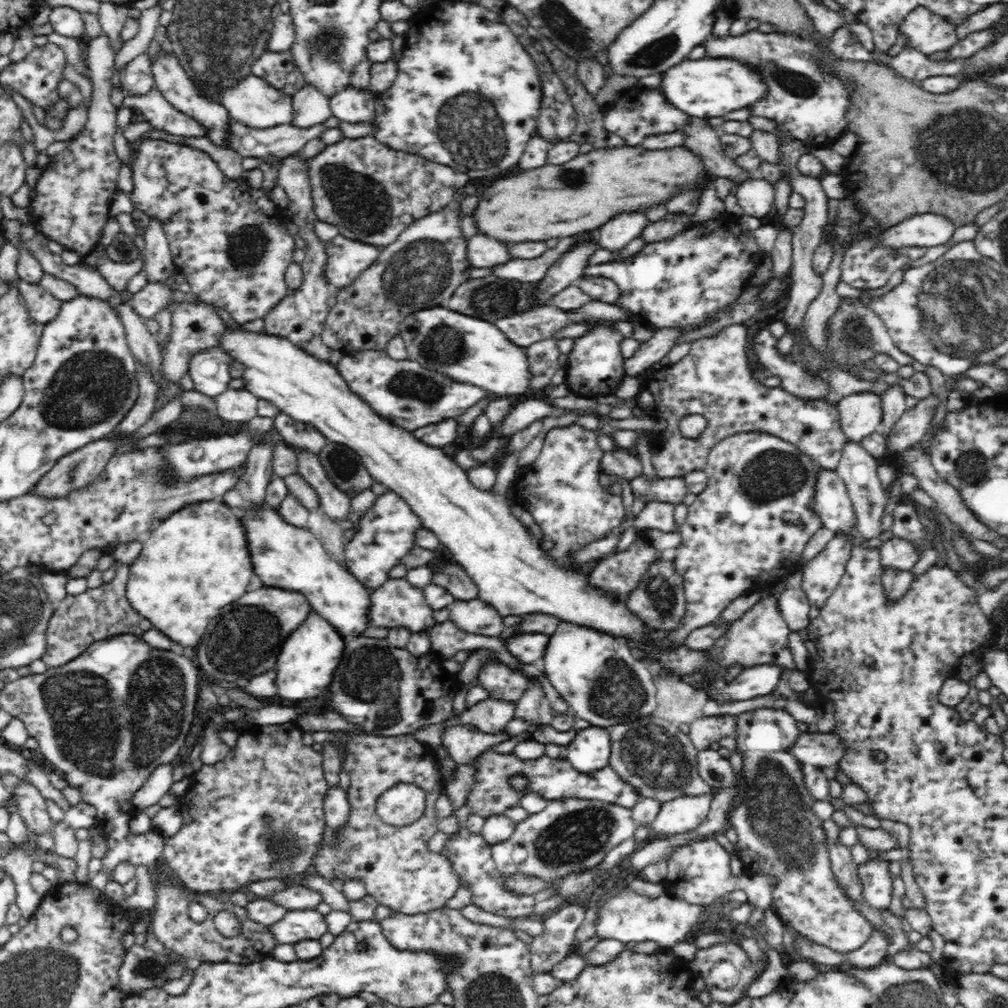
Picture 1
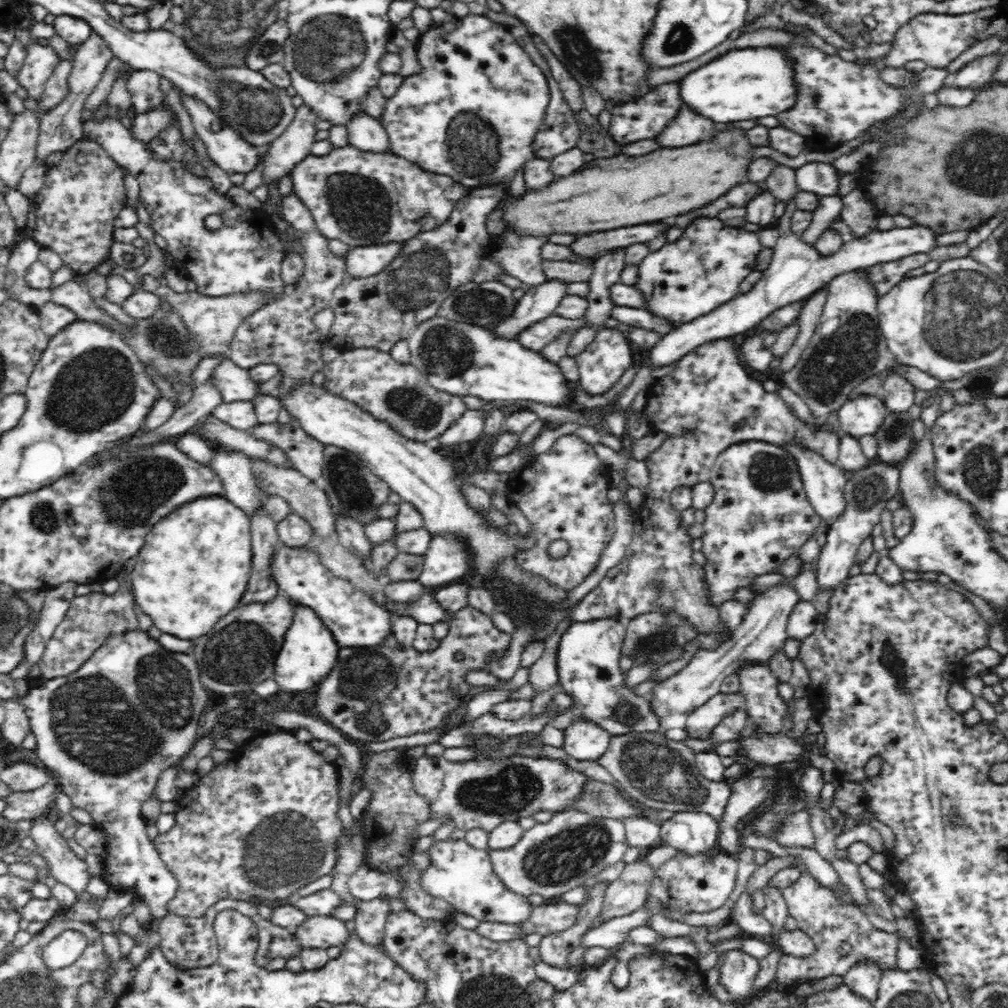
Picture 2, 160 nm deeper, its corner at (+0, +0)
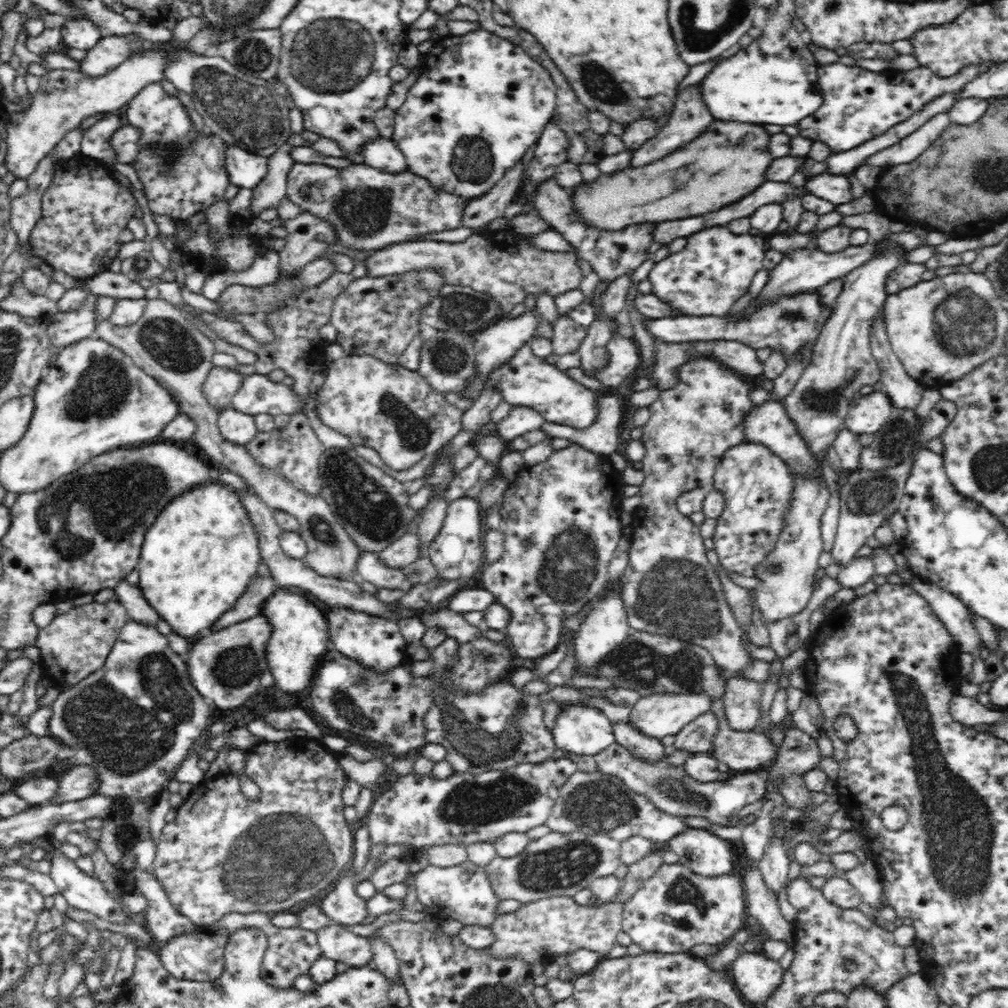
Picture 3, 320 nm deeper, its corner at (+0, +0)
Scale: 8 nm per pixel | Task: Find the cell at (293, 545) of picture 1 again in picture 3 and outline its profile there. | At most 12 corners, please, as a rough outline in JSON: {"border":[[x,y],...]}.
{"border":[[334,605],[337,652],[368,667],[406,656],[398,622]]}

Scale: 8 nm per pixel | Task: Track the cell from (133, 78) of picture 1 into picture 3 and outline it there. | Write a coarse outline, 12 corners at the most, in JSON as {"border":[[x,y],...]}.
{"border":[[157,81],[130,99],[153,214],[223,198],[227,145]]}

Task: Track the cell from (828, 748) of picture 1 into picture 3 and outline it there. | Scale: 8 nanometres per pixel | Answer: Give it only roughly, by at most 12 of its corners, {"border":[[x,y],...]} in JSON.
{"border":[[721,696],[718,732],[706,753],[731,773],[759,771],[779,755],[762,732],[730,728]]}

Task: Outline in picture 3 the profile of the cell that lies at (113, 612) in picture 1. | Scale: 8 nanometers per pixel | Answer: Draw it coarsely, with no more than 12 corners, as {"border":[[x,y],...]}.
{"border":[[114,598],[73,607],[39,628],[53,686],[102,666],[131,618]]}

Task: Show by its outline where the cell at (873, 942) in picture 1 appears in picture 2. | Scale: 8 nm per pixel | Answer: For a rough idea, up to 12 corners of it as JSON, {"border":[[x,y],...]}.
{"border":[[863,960],[842,978],[850,991],[873,1004],[882,969]]}

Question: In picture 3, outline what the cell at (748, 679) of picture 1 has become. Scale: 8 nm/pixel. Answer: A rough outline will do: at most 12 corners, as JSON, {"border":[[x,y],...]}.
{"border":[[709,711],[675,734],[671,749],[708,752],[718,732]]}

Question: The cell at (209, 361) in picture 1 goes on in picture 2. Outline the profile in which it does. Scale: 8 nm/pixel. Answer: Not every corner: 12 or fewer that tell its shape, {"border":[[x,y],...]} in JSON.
{"border":[[222,358],[210,379],[222,402],[259,396],[248,369]]}

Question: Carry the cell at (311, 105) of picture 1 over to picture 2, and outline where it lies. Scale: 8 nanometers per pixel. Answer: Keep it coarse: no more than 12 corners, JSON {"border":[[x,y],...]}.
{"border":[[298,107],[263,156],[264,185],[310,155],[317,116]]}

